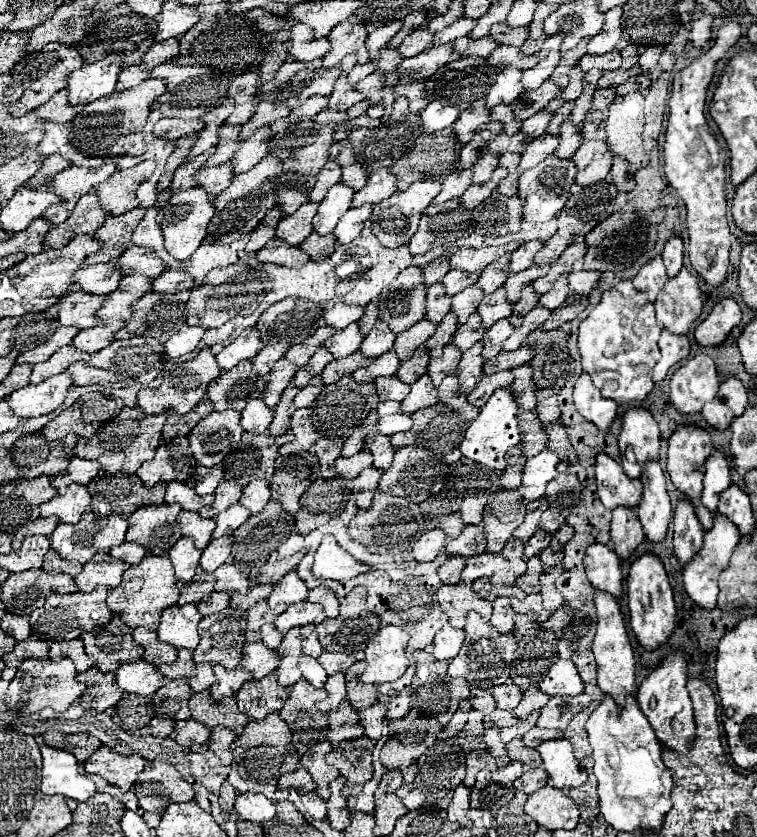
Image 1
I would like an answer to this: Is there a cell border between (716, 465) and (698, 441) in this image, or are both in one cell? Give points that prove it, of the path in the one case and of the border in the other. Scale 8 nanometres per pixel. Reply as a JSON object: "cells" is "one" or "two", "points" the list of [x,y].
{"cells":"two","points":[[714,450],[712,456],[709,456],[705,464],[701,496],[703,506],[706,506],[714,513]]}

